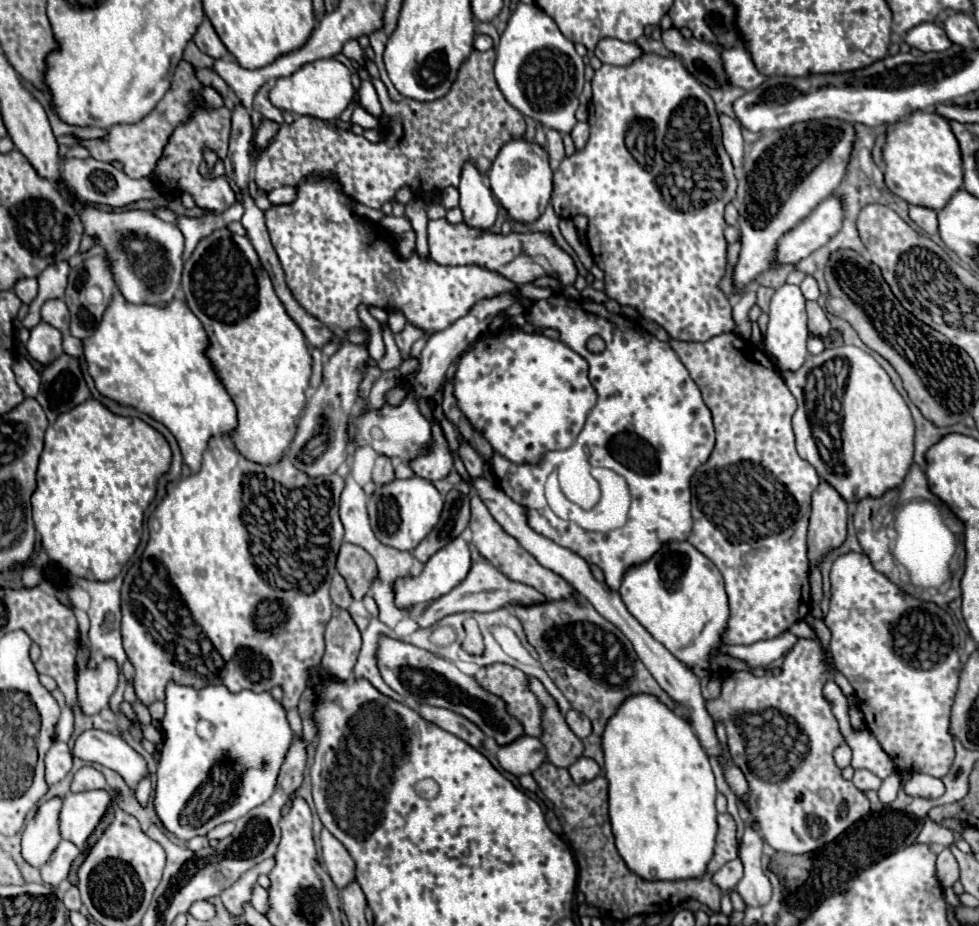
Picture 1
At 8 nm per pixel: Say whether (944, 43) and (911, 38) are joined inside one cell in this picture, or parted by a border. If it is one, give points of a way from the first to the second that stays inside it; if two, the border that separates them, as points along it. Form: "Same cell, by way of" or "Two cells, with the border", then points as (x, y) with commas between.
Same cell, by way of (940, 43), (930, 29)

